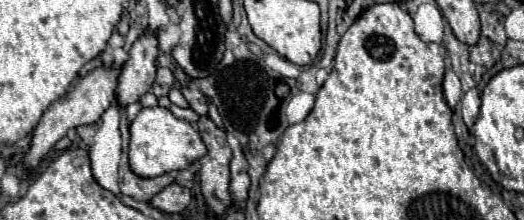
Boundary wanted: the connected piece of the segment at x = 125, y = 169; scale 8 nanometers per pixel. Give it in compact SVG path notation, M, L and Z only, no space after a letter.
M120 108L119 129L122 137L122 157L119 163L119 187L123 195L129 195L137 201L149 201L153 195L157 195L163 187L171 185L175 181L175 173L165 173L161 177L139 177L131 171L127 149L129 149L130 133L126 122L125 109Z

